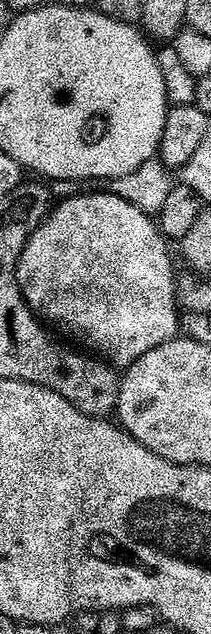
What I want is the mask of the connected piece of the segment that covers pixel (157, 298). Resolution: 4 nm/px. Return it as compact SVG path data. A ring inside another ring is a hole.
M110 190L71 196L60 208L58 205L44 220L43 225L31 235L31 241L23 251L23 257L19 259L19 285L32 312L42 317L48 325L56 324L61 331L68 332L75 340L80 340L84 344L84 349L92 348L87 349L92 353L107 352L111 360L120 360L121 369L126 370L142 356L149 354L149 350L157 350L157 346L176 339L181 332L181 288L175 285L175 264L171 261L171 252L167 249L167 244L168 237L163 235L160 225L152 217L146 216L137 206L125 202L125 198L117 198Z

